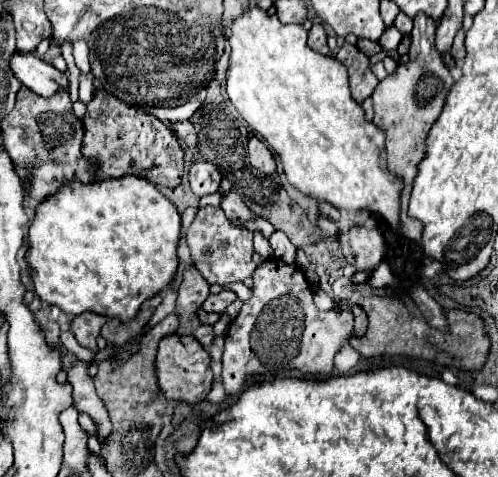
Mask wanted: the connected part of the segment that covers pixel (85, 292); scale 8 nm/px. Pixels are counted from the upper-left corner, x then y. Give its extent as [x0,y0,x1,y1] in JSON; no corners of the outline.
[26,176,180,322]

